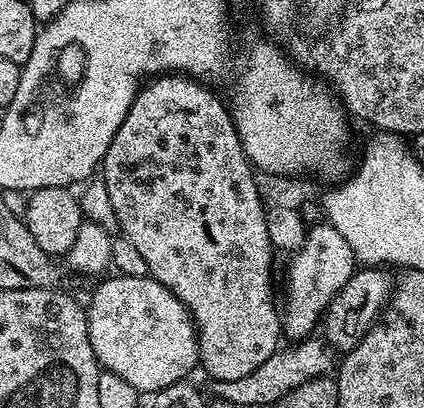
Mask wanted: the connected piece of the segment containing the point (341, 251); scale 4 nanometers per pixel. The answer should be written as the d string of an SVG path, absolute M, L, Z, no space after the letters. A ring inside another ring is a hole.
M327 222L313 223L307 229L299 250L292 257L286 282L286 302L282 304L282 328L283 335L295 342L315 333L316 324L321 323L335 295L354 275L358 261L348 240Z

